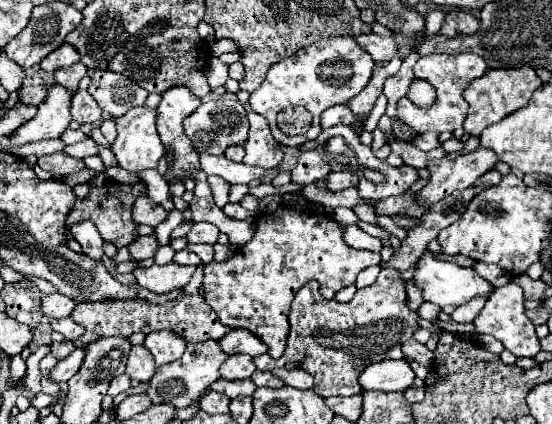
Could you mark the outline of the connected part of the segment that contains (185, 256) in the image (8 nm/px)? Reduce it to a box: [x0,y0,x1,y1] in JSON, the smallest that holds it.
[174,248,200,266]

